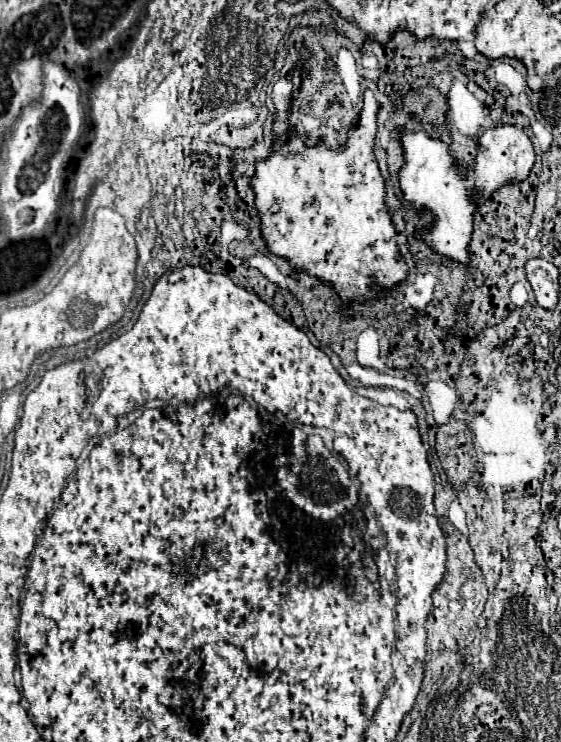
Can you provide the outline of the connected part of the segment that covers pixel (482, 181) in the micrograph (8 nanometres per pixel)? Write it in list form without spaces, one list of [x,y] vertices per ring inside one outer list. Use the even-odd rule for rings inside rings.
[[[509,124],[485,130],[479,138],[479,154],[475,166],[465,172],[453,160],[449,146],[441,140],[433,140],[427,132],[411,134],[401,130],[401,144],[405,148],[405,164],[399,172],[401,190],[417,210],[425,208],[435,214],[433,226],[427,232],[419,234],[419,238],[427,242],[437,254],[467,264],[469,262],[467,246],[471,242],[473,212],[479,208],[477,204],[471,202],[471,198],[491,196],[505,182],[527,178],[535,162],[531,138],[521,128]]]

